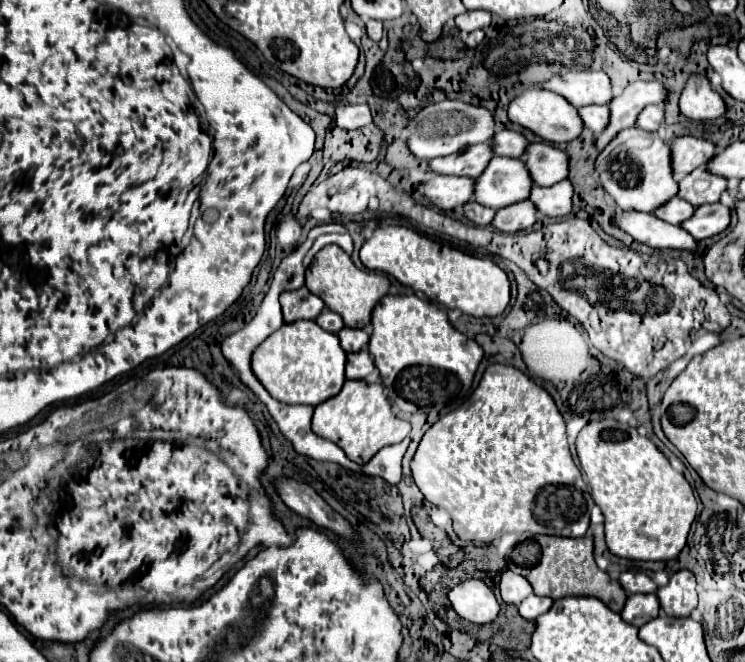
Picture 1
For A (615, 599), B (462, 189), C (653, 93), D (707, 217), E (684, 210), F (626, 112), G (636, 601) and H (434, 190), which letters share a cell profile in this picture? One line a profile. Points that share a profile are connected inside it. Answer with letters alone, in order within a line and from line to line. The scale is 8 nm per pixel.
A
B H
C F
D
E
G

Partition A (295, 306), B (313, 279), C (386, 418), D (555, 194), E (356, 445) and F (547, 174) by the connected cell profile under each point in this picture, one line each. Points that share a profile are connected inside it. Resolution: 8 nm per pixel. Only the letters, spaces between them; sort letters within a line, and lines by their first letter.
A
B
C E
D
F

